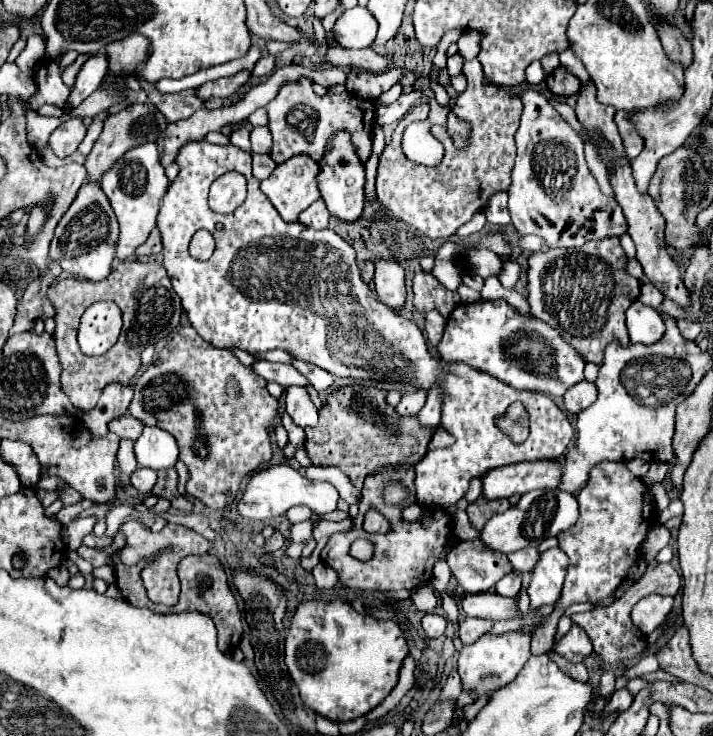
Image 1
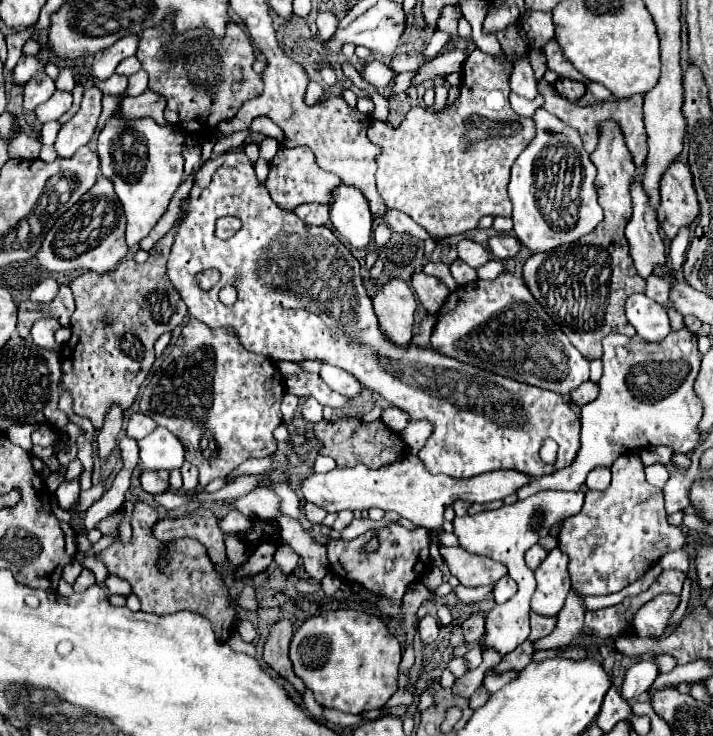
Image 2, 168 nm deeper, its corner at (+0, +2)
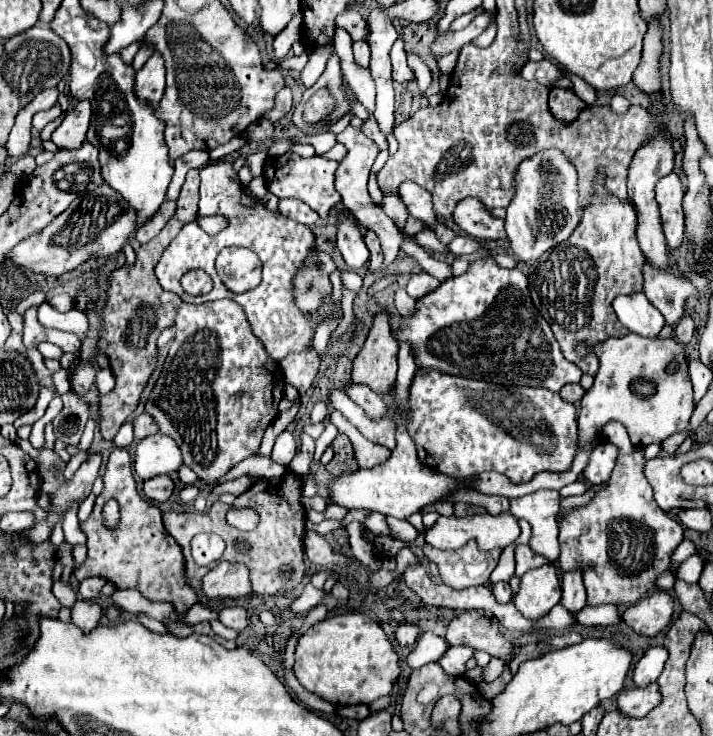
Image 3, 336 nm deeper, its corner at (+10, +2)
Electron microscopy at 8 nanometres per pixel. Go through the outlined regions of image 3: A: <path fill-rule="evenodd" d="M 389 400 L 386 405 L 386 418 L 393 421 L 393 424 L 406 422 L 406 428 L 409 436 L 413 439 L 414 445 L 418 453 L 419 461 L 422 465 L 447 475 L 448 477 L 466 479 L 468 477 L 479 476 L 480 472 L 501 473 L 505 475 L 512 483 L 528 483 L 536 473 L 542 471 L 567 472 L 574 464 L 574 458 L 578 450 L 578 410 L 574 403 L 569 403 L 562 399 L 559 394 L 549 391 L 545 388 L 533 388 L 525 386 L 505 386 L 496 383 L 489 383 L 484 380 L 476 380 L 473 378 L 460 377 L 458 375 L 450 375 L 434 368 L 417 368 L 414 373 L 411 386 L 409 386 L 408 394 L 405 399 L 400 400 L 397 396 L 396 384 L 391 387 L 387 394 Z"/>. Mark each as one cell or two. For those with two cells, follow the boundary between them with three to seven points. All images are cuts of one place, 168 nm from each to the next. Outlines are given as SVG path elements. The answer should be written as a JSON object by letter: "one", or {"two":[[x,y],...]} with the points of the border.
{"A":"one"}

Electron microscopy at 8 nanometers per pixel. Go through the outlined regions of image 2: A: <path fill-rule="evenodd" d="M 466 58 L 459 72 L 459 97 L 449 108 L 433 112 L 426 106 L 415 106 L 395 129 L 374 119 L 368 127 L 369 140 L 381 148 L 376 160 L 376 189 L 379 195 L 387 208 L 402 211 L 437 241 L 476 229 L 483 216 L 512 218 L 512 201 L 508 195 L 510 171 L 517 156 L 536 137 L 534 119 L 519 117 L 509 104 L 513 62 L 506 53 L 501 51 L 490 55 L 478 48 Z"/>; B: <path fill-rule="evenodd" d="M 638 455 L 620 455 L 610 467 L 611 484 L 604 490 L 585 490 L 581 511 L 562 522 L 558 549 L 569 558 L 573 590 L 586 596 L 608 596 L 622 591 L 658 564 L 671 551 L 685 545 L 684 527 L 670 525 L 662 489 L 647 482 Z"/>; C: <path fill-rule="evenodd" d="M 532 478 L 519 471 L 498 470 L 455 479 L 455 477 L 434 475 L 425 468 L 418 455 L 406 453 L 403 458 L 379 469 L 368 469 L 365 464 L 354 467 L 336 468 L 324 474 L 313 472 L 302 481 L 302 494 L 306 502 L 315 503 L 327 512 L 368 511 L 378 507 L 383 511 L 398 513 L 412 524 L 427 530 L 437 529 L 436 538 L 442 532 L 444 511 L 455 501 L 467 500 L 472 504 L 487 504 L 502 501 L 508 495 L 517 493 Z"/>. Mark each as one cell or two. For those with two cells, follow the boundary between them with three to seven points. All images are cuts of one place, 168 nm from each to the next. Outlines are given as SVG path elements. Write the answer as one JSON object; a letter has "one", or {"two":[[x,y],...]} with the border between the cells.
{"A":"one","B":"one","C":"one"}

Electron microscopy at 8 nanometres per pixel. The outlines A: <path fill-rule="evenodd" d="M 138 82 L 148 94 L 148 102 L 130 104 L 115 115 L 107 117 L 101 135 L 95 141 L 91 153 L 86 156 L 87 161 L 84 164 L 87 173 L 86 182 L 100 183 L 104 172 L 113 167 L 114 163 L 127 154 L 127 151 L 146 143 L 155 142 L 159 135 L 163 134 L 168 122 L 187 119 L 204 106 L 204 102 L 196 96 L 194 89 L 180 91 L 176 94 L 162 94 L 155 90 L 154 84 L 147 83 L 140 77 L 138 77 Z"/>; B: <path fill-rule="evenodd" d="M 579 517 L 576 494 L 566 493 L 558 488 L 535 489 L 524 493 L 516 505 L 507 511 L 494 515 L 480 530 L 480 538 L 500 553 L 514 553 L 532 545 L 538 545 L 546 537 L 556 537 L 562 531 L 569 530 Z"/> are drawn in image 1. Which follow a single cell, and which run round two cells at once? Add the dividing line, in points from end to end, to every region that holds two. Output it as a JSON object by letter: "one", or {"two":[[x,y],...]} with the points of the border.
{"A":{"two":[[148,102],[166,118],[167,122]]},"B":"one"}

